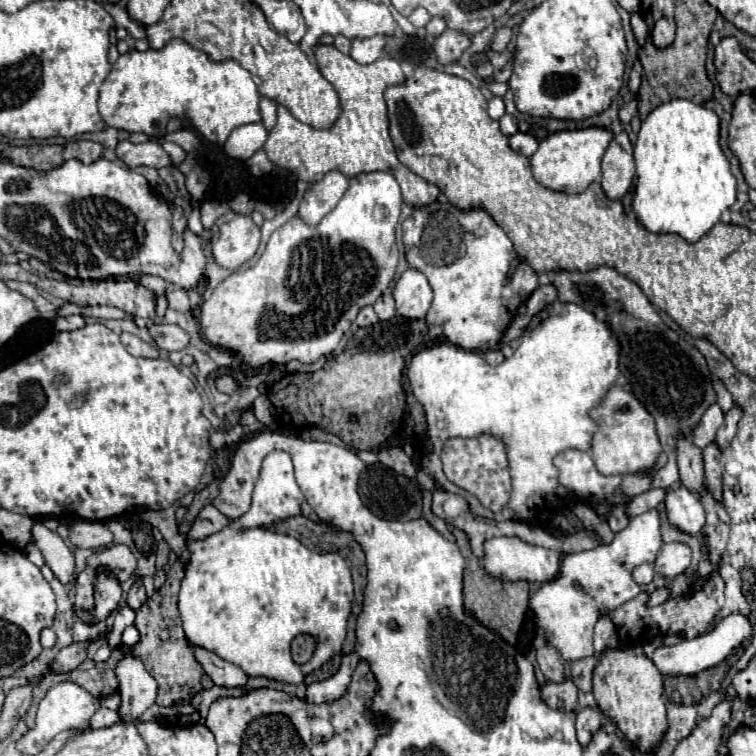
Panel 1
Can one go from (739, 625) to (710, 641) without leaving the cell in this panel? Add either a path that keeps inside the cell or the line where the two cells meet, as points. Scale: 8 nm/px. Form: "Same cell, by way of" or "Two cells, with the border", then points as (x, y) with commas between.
Same cell, by way of (727, 635)

